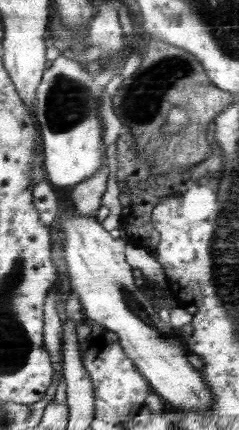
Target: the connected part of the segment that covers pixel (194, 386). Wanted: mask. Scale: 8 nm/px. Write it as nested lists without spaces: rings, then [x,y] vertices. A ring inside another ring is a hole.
[[[64,211],[64,215],[62,218],[60,217],[60,212],[58,215],[58,220],[60,219],[62,226],[61,231],[64,235],[64,253],[66,253],[66,263],[68,265],[68,273],[66,274],[66,280],[71,284],[71,289],[76,295],[79,295],[80,303],[83,307],[83,312],[86,316],[86,322],[88,321],[96,321],[101,323],[102,326],[106,327],[108,330],[114,331],[118,334],[119,343],[124,350],[124,353],[132,360],[134,360],[136,369],[140,371],[140,374],[144,376],[149,383],[151,384],[152,391],[156,392],[163,399],[168,401],[171,404],[171,410],[174,411],[182,411],[183,413],[207,413],[207,411],[211,411],[211,405],[213,404],[213,393],[211,387],[207,384],[207,380],[200,375],[198,369],[192,367],[192,364],[188,361],[187,354],[190,352],[188,345],[186,344],[186,339],[182,337],[180,334],[179,328],[174,329],[168,321],[164,321],[161,317],[158,317],[158,311],[156,311],[156,307],[154,307],[154,303],[152,303],[152,299],[148,299],[146,297],[146,293],[142,293],[142,289],[138,291],[138,287],[134,285],[134,277],[132,277],[132,269],[130,269],[130,264],[127,262],[126,258],[126,242],[119,238],[114,239],[111,237],[110,233],[106,228],[103,228],[101,223],[96,221],[94,216],[90,215],[74,215],[74,213],[68,213],[68,211]]]

